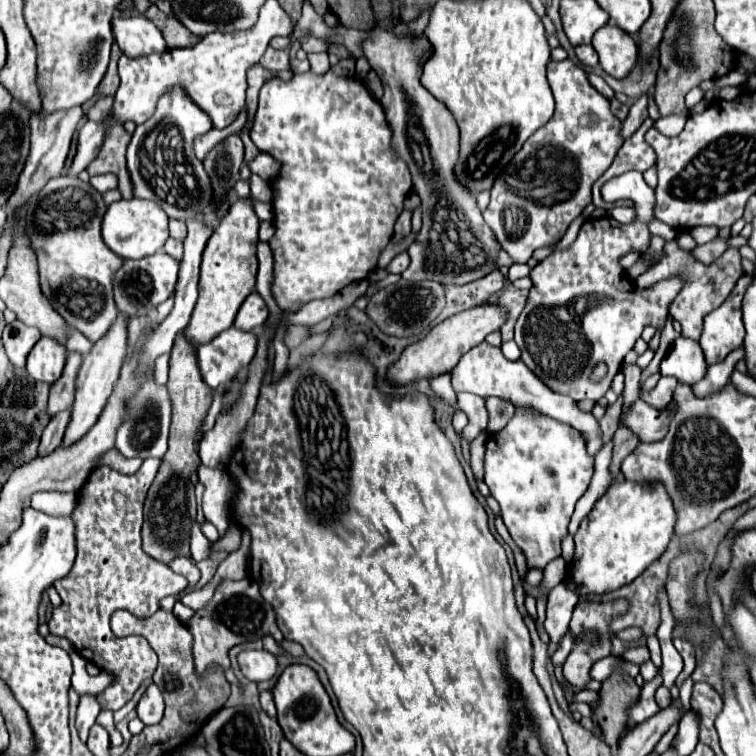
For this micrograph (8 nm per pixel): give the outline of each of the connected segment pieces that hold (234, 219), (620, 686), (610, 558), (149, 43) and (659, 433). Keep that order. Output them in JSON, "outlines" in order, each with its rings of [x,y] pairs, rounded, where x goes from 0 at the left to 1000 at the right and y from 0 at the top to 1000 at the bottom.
{"outlines":[[[[313,263],[303,274],[303,282],[290,292],[287,303],[282,306],[269,332],[266,366],[263,366],[263,396],[253,417],[253,427],[242,438],[250,454],[255,456],[276,454],[292,438],[303,435],[311,425],[313,409],[319,406],[321,396],[337,385],[337,364],[340,364],[337,332],[340,332],[340,319],[343,319],[340,306],[343,306],[343,290],[335,279],[335,266]]],[[[811,890],[795,909],[795,930],[790,935],[790,951],[798,964],[798,978],[808,996],[819,991],[824,970],[832,967],[832,935],[837,935],[848,922],[845,906],[829,896]]],[[[811,636],[761,708],[761,747],[753,766],[766,776],[766,787],[803,784],[843,766],[880,731],[893,692],[893,671],[874,639]]],[[[152,20],[149,46],[152,46],[160,67],[171,75],[187,75],[187,73],[224,67],[221,54],[213,46],[213,41],[192,20],[181,20],[173,25],[160,25]]],[[[843,528],[829,546],[821,549],[821,562],[837,570],[848,586],[872,583],[882,575],[882,549],[877,544],[864,541],[853,530]]]]}

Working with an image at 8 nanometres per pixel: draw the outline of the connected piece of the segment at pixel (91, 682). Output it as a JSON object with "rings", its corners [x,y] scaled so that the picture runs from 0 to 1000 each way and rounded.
{"rings":[[[104,864],[93,865],[97,881],[97,893],[94,896],[94,907],[104,917],[104,919],[112,919],[112,917],[120,917],[120,919],[128,919],[134,917],[139,909],[147,906],[147,893],[134,888],[128,896],[120,896],[115,888],[112,888],[112,872],[104,866]]]}

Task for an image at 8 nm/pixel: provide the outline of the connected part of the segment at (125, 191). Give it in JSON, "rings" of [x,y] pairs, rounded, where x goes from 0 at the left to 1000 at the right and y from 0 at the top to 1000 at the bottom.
{"rings":[[[152,163],[152,168],[147,165],[128,210],[115,221],[118,231],[152,229],[157,234],[157,253],[163,263],[176,263],[176,242],[173,231],[168,229],[168,213],[165,213],[165,197],[171,187],[173,179],[163,171],[163,165],[157,163]]]}

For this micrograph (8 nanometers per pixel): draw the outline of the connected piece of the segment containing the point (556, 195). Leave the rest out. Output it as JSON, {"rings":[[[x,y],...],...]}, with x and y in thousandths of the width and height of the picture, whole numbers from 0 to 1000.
{"rings":[[[755,78],[726,81],[724,104],[734,126],[734,152],[721,168],[710,171],[694,187],[692,197],[655,237],[649,269],[639,282],[642,295],[649,300],[663,327],[681,343],[681,348],[697,348],[708,329],[724,327],[747,311],[753,295],[761,292],[782,269],[782,245],[806,224],[813,202],[824,192],[819,179],[821,160],[806,147],[806,134],[782,115],[774,94],[766,86],[761,86]]]}

